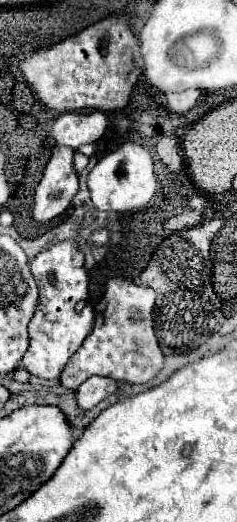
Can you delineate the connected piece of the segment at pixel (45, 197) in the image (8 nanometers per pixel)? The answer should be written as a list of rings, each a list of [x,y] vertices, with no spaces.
[[[54,147],[44,169],[44,177],[40,179],[34,193],[34,221],[48,223],[50,219],[58,217],[78,193],[78,175],[74,173],[72,157],[74,151],[70,147]]]

